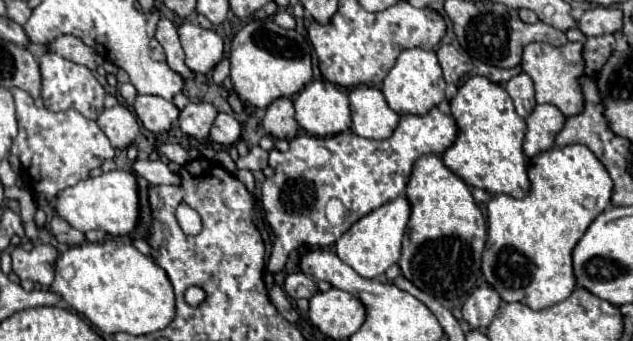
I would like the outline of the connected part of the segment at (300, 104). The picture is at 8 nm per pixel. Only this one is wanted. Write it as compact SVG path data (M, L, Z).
M314 80L294 98L296 122L312 136L332 136L350 128L350 106L344 92L326 80Z

